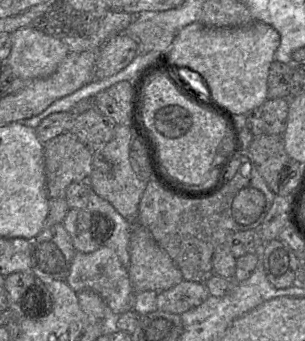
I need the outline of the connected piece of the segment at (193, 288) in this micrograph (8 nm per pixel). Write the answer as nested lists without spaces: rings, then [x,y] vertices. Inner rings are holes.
[[[182,280],[174,287],[158,292],[158,309],[181,315],[200,304],[210,296],[204,282]]]

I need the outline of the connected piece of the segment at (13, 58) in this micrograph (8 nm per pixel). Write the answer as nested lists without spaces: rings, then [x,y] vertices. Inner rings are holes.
[[[34,26],[19,29],[10,34],[10,38],[11,53],[7,64],[14,78],[46,78],[70,52],[64,42]]]

